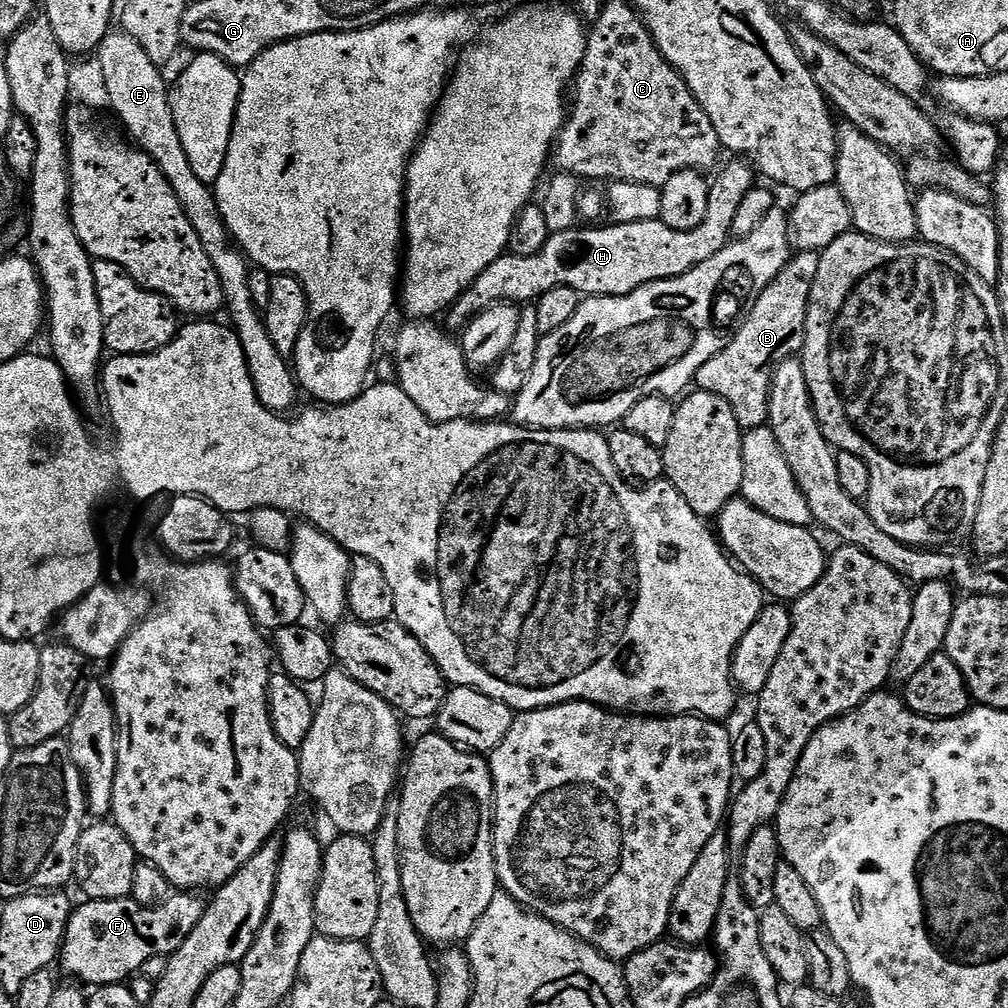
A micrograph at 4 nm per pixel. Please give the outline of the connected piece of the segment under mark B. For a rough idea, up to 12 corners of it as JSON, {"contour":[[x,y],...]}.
{"contour":[[820,255],[775,276],[694,381],[741,429],[769,423],[776,368],[803,353]]}

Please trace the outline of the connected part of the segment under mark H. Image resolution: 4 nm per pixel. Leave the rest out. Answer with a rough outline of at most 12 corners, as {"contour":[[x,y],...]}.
{"contour":[[732,158],[694,230],[658,219],[551,233],[490,262],[448,309],[463,330],[493,304],[570,286],[625,296],[730,242],[758,180]]}

